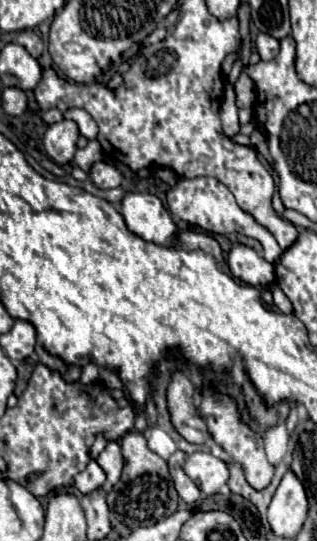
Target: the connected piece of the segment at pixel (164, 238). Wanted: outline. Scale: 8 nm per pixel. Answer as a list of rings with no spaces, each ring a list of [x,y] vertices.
[[[127,192],[121,200],[121,216],[131,232],[155,244],[177,244],[177,226],[163,202],[149,192]]]

